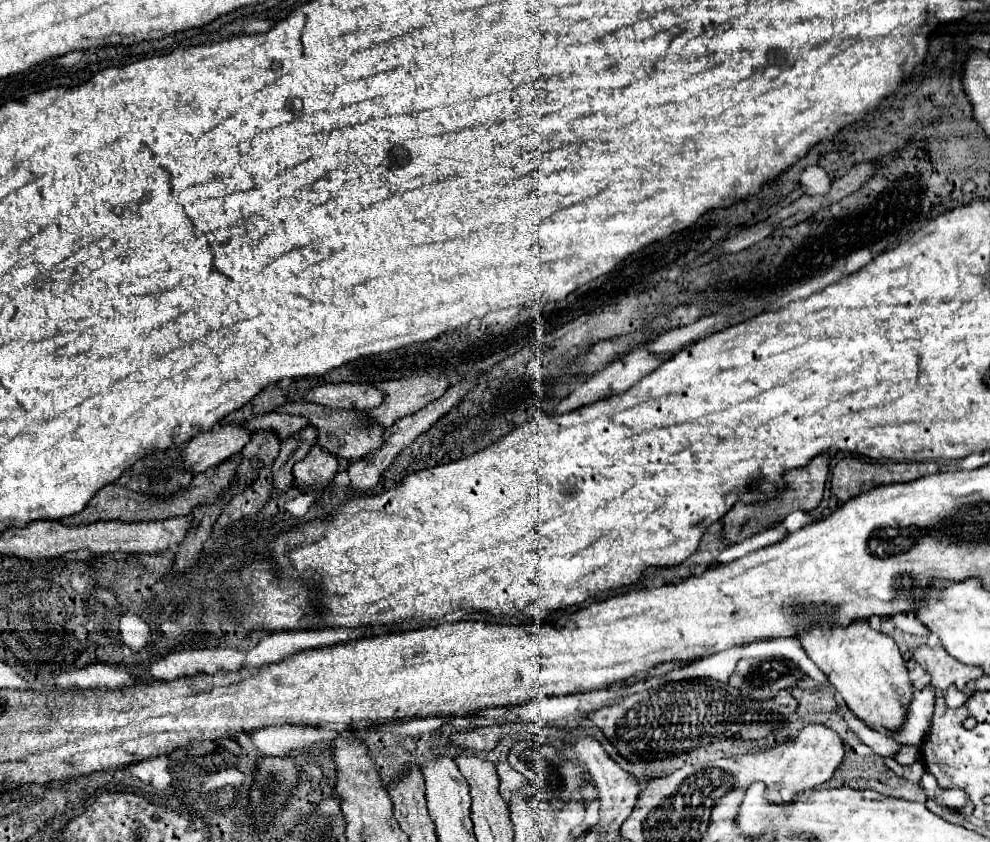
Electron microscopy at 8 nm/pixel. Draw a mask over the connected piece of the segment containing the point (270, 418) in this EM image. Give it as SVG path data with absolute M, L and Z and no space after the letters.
M268 412L262 416L256 416L246 422L246 426L256 432L256 430L274 430L280 438L296 434L300 428L308 426L308 420L304 416L294 416L294 414L284 414L284 412Z

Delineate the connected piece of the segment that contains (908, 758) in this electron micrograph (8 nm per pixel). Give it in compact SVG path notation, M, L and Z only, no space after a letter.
M900 744L900 750L896 752L896 762L906 766L906 764L914 764L916 758L918 758L918 746L912 746L912 744Z

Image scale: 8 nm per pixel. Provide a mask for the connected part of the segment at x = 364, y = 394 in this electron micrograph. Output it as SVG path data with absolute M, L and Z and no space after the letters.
M324 384L306 394L306 402L316 402L328 408L358 408L368 410L382 404L384 392L372 384Z

